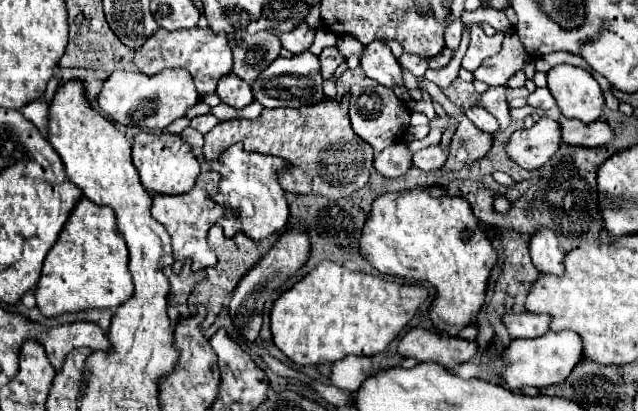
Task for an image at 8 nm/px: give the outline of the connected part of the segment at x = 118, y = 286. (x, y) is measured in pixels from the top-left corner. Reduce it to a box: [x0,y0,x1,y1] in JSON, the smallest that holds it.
[34,198,134,316]

